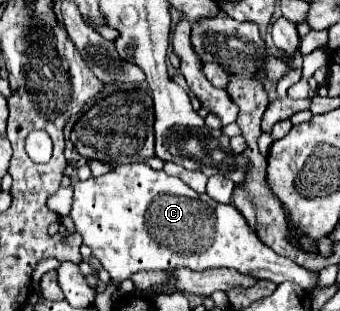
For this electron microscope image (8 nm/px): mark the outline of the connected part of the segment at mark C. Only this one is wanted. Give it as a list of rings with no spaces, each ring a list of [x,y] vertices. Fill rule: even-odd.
[[[144,162],[116,166],[98,178],[78,182],[70,216],[84,244],[90,246],[116,284],[140,270],[234,268],[240,274],[276,284],[292,280],[308,292],[320,288],[318,274],[264,246],[232,204],[214,202],[206,192],[198,194],[180,178],[172,178]]]

